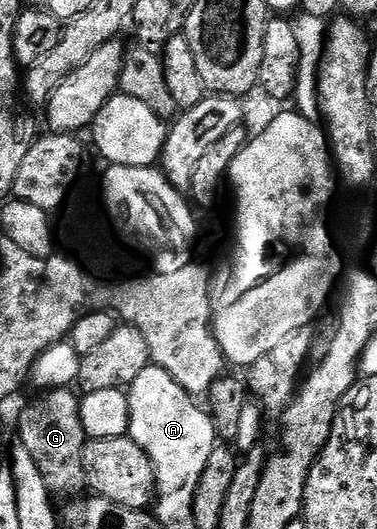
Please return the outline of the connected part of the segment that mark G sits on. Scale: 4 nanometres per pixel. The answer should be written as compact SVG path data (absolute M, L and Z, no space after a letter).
M72 388L51 389L42 392L17 417L19 443L27 447L31 459L43 471L47 487L54 498L73 499L86 492L83 471L83 447L87 436L80 419L81 402Z

